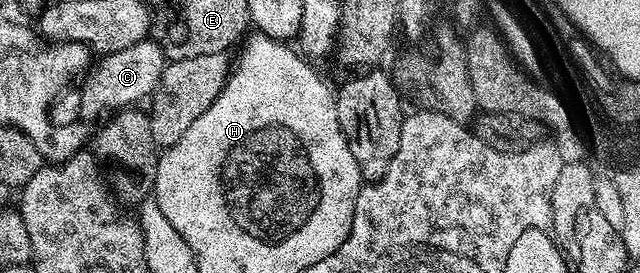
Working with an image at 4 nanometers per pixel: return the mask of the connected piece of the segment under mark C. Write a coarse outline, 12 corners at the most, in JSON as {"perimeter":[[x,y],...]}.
{"perimeter":[[157,40],[104,55],[80,83],[82,119],[144,103],[167,65]]}

